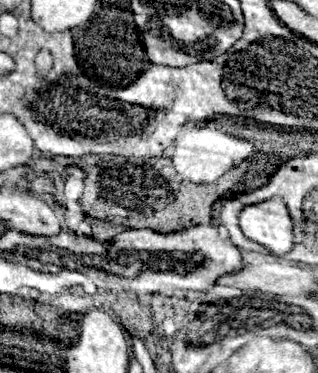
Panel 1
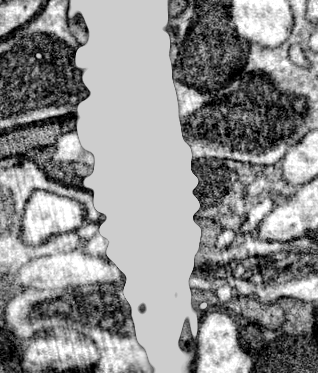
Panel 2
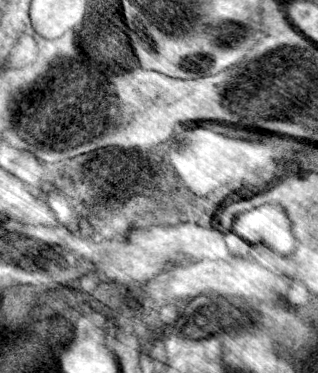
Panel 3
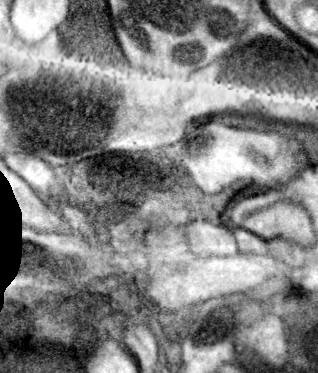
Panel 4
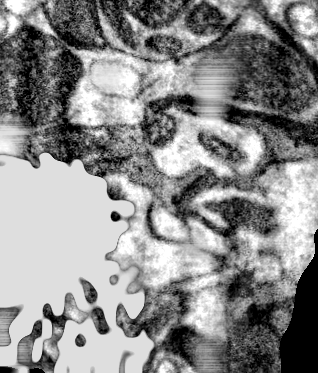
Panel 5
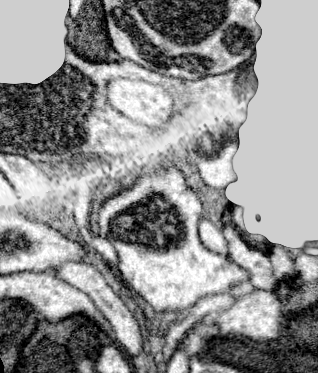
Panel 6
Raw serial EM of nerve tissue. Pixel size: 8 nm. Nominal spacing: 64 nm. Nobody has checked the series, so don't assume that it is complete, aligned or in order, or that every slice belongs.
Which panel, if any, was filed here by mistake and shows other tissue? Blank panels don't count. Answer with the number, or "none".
none

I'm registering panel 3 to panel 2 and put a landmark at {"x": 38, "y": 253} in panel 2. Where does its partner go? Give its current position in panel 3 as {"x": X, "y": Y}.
{"x": 274, "y": 265}

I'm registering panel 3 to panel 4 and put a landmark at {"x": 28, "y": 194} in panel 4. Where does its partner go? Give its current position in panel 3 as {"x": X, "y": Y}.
{"x": 18, "y": 189}

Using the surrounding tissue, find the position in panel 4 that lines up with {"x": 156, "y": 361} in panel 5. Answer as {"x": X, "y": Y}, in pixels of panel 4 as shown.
{"x": 214, "y": 372}

